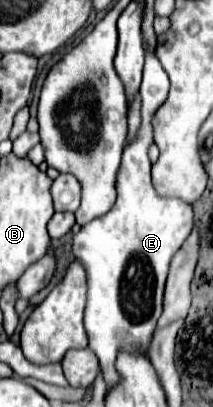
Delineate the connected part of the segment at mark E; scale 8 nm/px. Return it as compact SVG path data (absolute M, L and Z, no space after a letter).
M146 53L140 95L142 95L142 129L138 137L130 145L124 147L122 167L118 169L118 183L116 183L118 199L106 215L92 219L74 235L74 255L86 265L86 271L88 271L88 303L84 311L86 333L90 339L88 347L100 359L106 385L114 385L118 381L114 361L120 349L138 349L140 353L148 351L152 333L162 313L162 293L164 293L170 259L182 247L182 243L186 241L194 225L192 207L180 199L158 197L150 181L152 163L148 159L148 147L152 145L152 115L166 101L166 95L168 95L168 75L162 69L154 53Z

